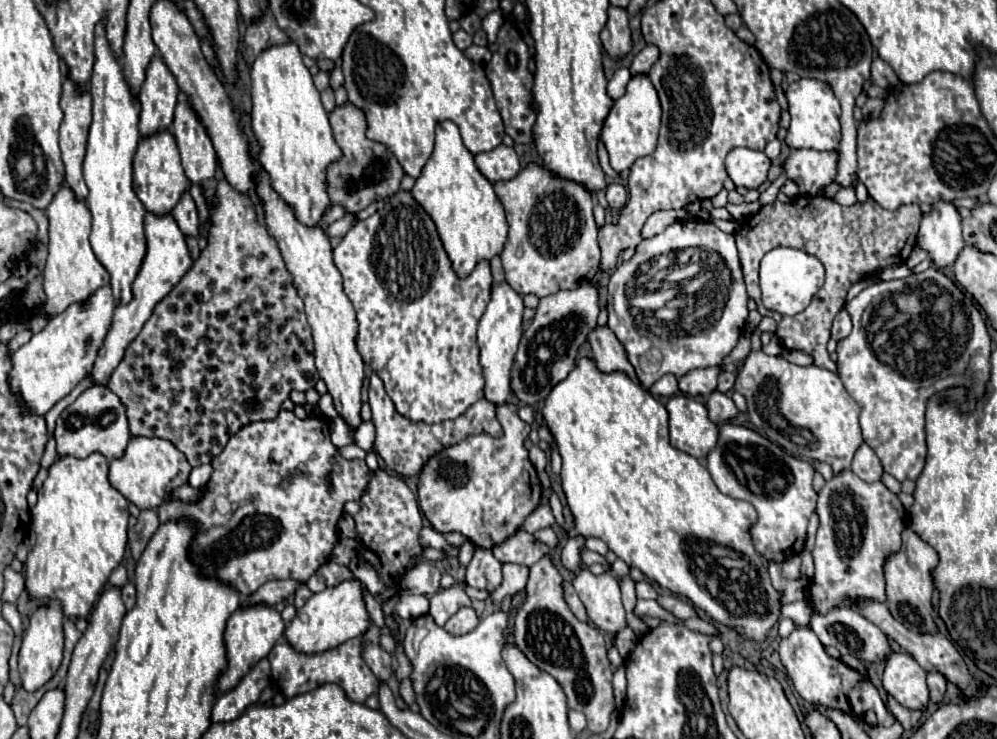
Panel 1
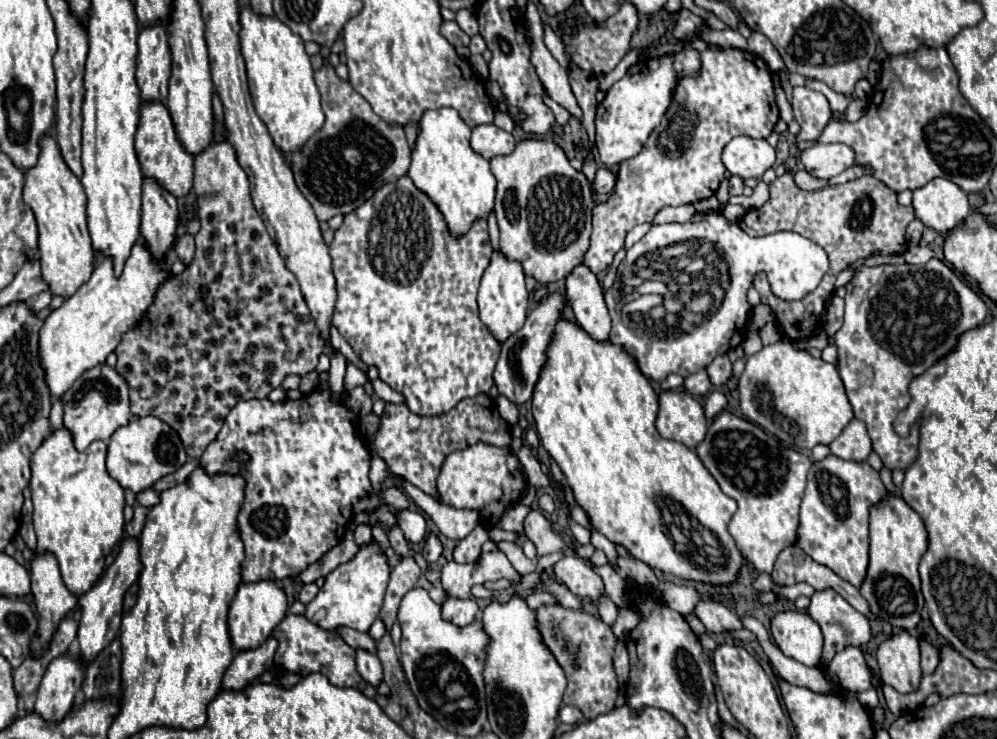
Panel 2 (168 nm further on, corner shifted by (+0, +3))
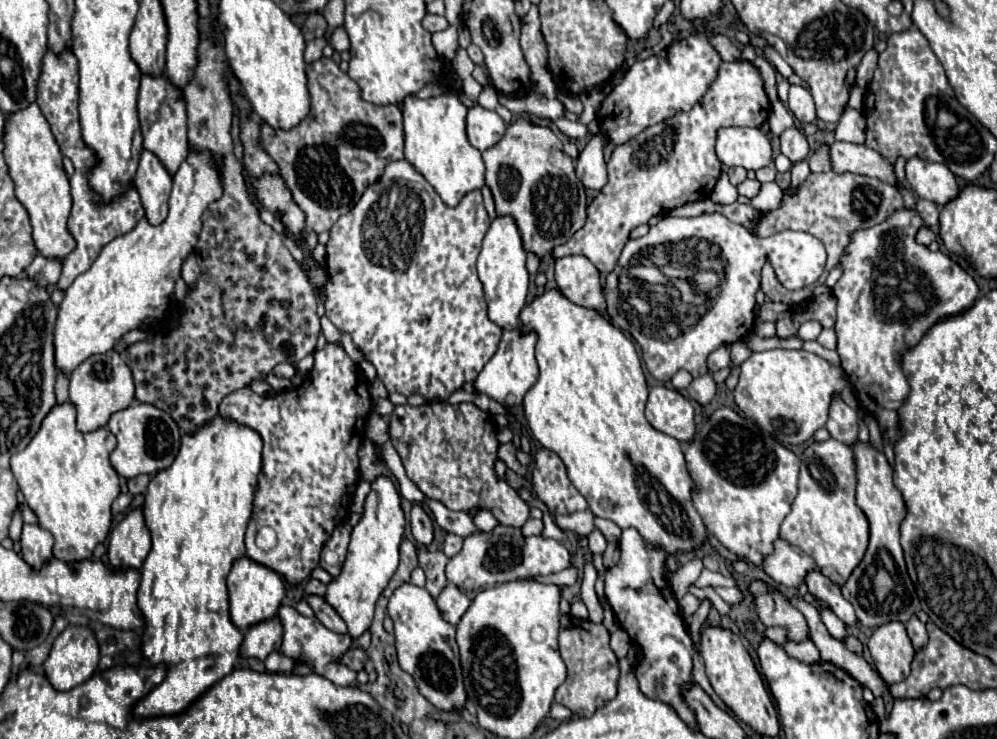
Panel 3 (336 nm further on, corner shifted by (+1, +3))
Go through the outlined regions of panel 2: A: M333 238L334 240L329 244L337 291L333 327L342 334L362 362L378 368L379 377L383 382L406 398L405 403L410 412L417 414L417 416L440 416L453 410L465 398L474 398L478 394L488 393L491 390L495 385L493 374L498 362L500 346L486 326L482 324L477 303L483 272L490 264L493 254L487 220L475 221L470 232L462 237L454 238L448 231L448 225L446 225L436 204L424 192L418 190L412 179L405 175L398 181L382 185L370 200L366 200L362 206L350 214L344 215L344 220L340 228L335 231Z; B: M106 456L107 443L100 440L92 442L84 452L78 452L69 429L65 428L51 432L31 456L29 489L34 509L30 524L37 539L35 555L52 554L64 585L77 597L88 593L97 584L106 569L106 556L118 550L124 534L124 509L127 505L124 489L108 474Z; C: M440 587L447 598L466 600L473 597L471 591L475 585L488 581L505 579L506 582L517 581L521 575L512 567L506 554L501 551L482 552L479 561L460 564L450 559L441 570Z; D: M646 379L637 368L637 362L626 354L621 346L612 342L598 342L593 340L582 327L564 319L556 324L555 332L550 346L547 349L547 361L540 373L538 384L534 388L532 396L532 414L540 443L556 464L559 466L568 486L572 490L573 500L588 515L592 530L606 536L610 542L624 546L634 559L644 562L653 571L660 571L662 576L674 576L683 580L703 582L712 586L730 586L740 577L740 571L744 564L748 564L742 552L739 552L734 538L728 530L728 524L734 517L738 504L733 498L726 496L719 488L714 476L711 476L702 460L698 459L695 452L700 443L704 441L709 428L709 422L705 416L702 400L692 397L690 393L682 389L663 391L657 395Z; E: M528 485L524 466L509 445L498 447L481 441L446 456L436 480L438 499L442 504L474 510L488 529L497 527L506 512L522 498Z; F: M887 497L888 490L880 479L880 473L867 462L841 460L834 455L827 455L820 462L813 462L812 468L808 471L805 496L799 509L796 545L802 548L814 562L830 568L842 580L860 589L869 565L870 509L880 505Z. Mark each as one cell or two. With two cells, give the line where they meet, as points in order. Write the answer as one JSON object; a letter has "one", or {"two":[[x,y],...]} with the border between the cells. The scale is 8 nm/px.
{"A":"one","B":"one","C":"one","D":{"two":[[659,395],[655,428],[663,437],[679,441],[694,451]]},"E":"one","F":"one"}

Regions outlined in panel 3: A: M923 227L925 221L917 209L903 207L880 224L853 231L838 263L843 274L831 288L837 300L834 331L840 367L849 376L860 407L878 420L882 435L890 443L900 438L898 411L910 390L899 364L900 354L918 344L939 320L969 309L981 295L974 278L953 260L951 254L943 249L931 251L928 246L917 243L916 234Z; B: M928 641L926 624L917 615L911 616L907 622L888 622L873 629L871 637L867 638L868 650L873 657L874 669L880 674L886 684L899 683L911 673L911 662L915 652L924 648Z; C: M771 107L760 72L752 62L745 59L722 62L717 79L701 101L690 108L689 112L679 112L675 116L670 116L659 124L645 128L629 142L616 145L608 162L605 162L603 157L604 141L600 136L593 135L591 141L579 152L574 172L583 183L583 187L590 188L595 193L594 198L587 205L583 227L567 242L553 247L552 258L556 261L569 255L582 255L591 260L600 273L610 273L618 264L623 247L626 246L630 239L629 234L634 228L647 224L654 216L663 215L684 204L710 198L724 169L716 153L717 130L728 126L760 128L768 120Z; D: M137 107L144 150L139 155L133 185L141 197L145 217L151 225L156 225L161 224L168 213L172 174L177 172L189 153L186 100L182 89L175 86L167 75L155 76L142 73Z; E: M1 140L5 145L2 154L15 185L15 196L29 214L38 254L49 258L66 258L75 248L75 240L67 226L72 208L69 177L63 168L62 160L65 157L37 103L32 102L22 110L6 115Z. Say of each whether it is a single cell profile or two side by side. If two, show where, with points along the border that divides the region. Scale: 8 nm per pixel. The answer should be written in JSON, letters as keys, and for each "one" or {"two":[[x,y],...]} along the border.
{"A":"one","B":{"two":[[904,623],[905,631],[916,650]]},"C":{"two":[[606,162],[606,182],[594,192]]},"D":{"two":[[144,150],[149,149],[171,174]]},"E":"one"}

